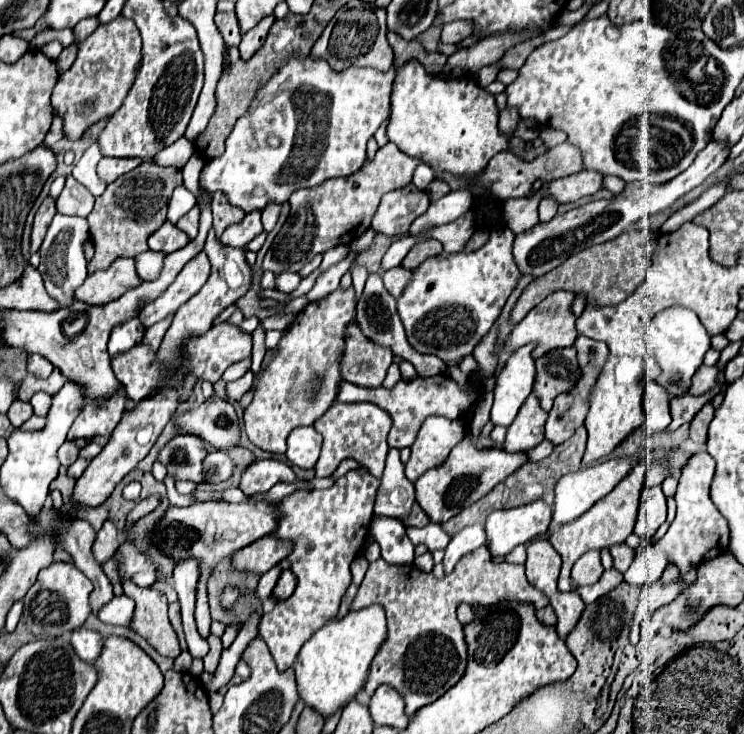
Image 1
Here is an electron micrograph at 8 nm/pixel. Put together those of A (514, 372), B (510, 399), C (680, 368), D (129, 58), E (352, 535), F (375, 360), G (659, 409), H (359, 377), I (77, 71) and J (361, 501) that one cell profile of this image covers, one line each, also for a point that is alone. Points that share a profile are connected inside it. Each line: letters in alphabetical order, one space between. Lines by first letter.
A B
C
D I
E J
F H
G

